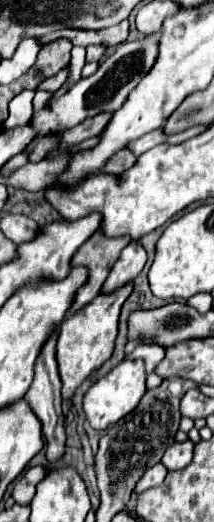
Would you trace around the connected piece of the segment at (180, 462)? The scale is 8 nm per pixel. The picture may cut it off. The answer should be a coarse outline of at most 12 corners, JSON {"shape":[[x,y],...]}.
{"shape":[[175,442],[163,454],[163,466],[185,468],[193,458],[193,442]]}

